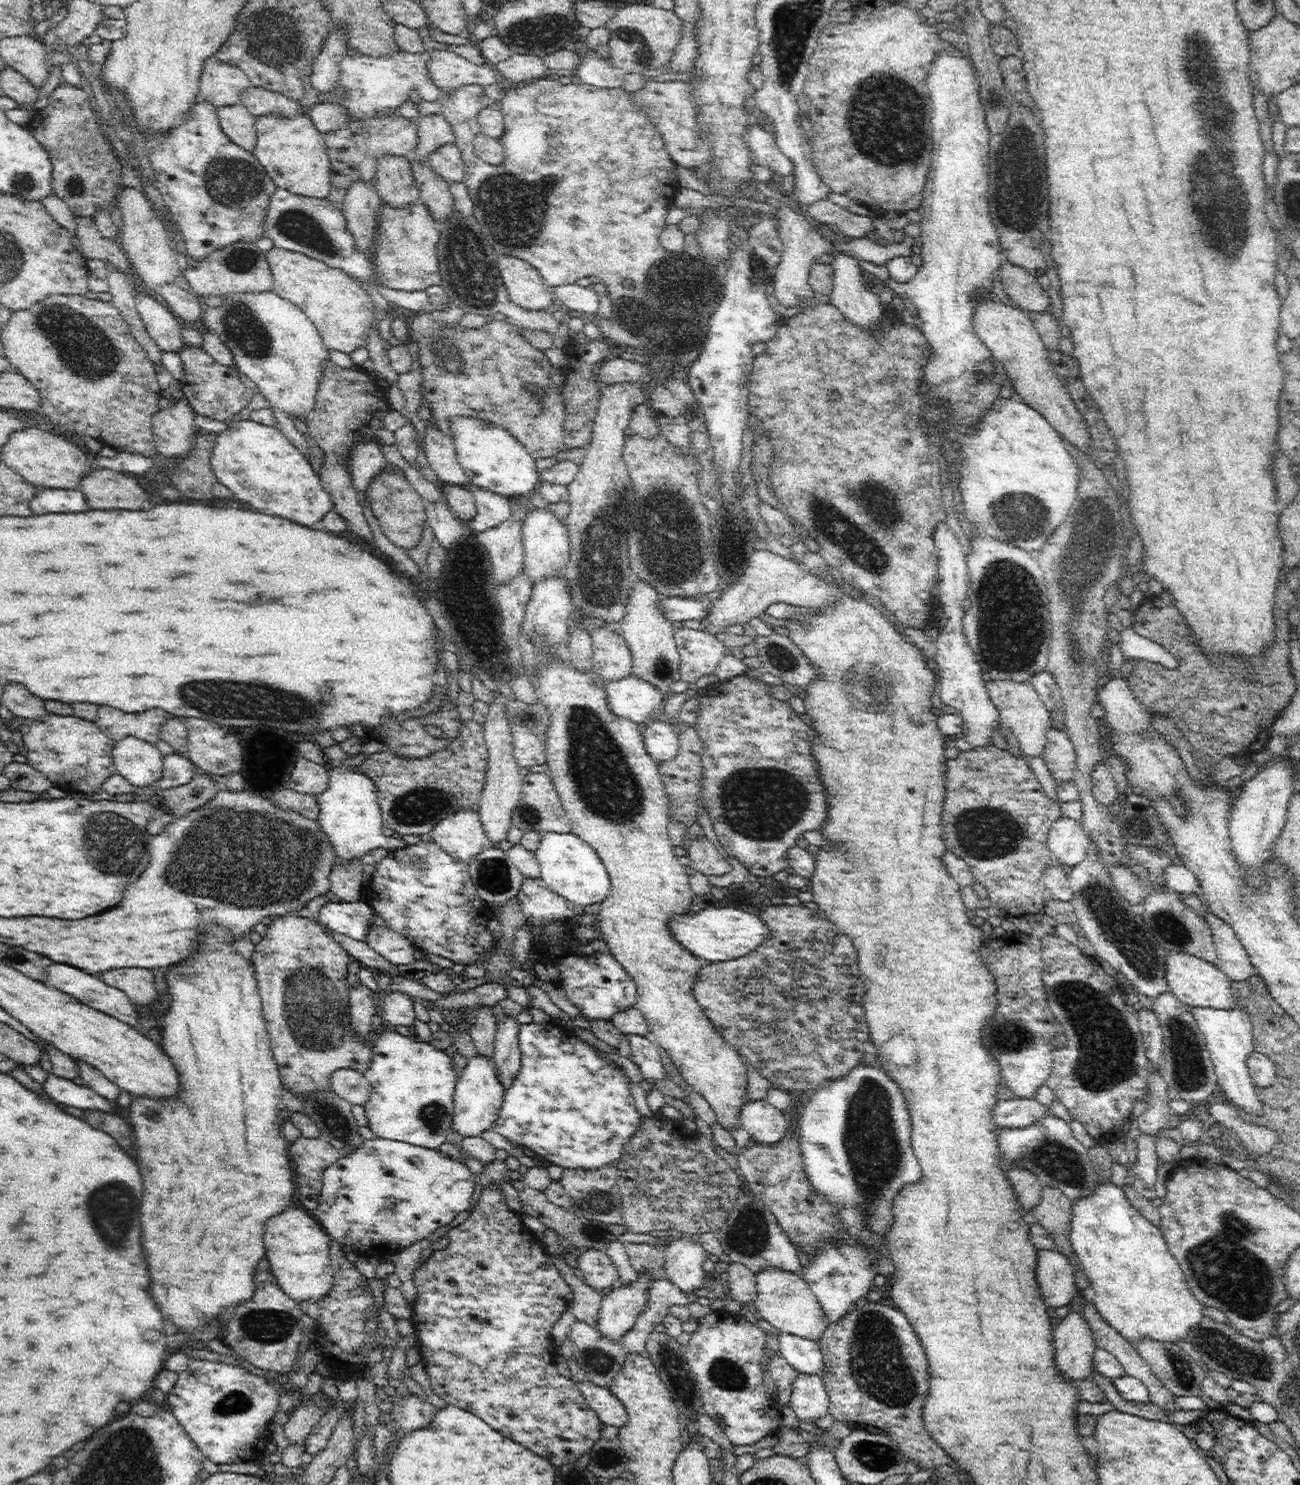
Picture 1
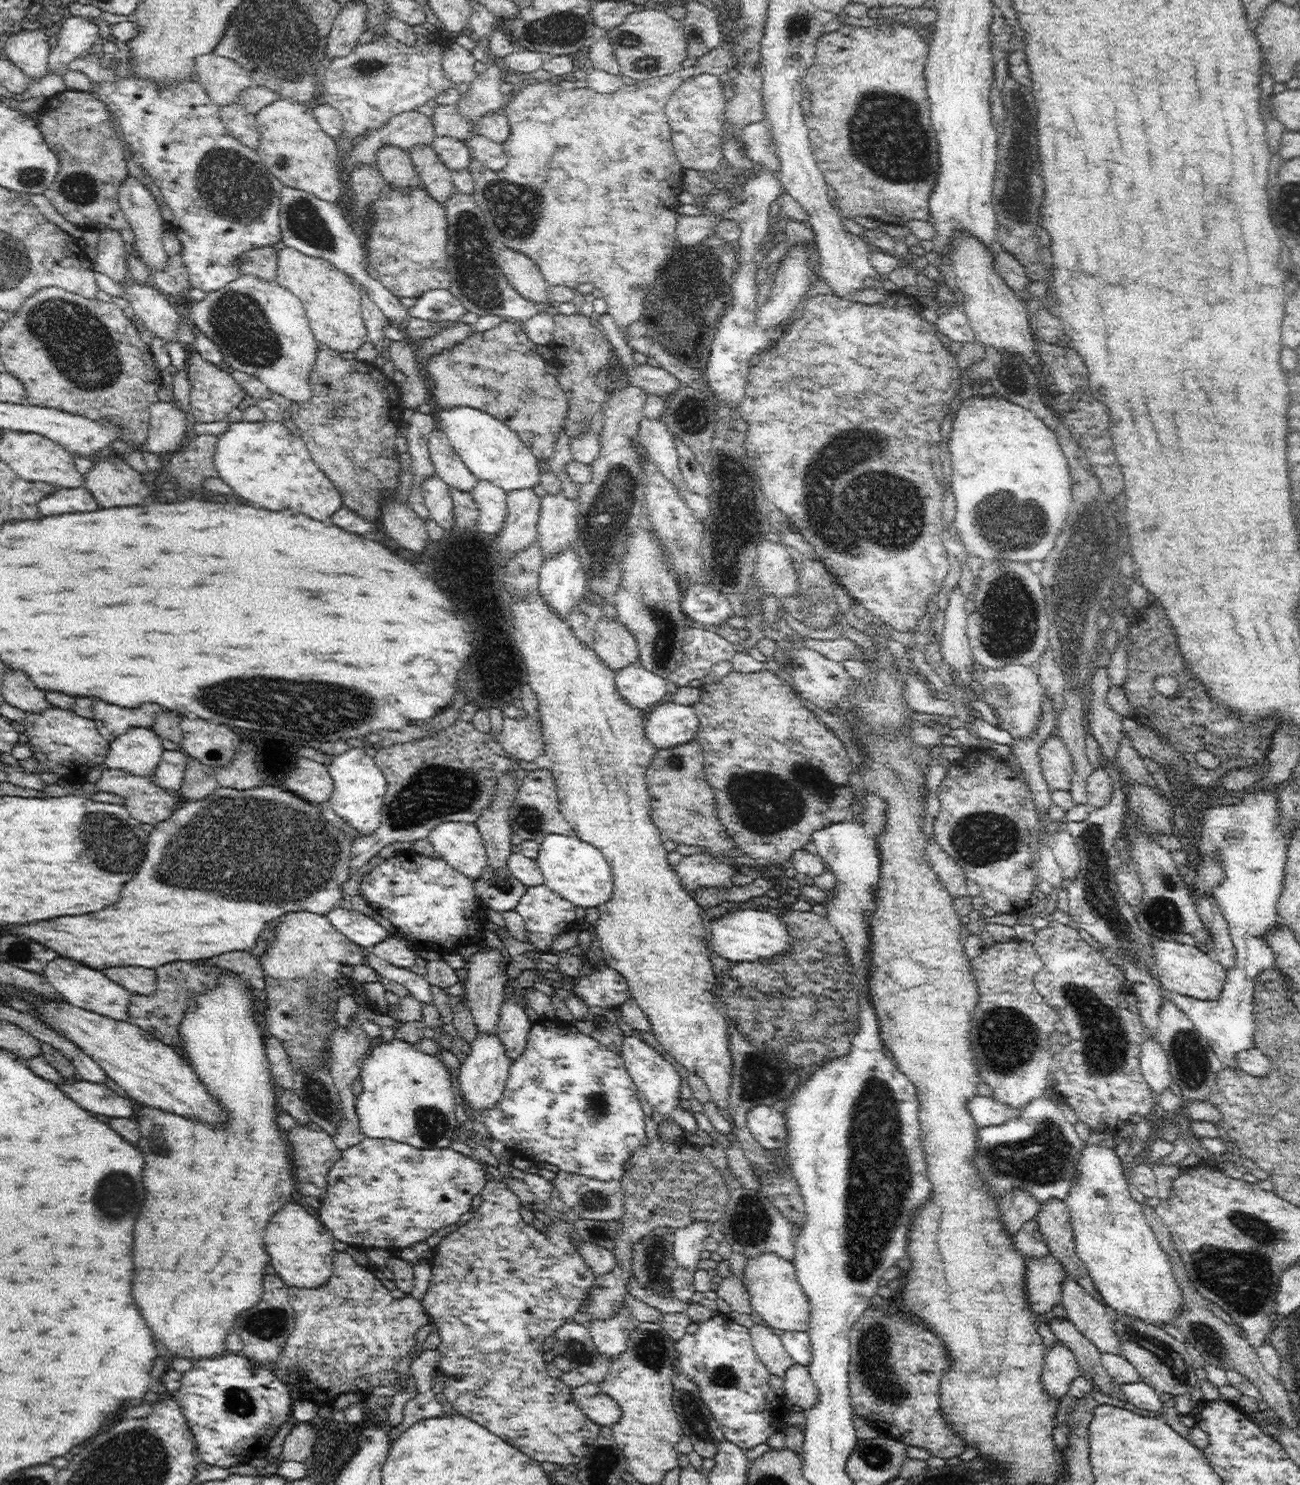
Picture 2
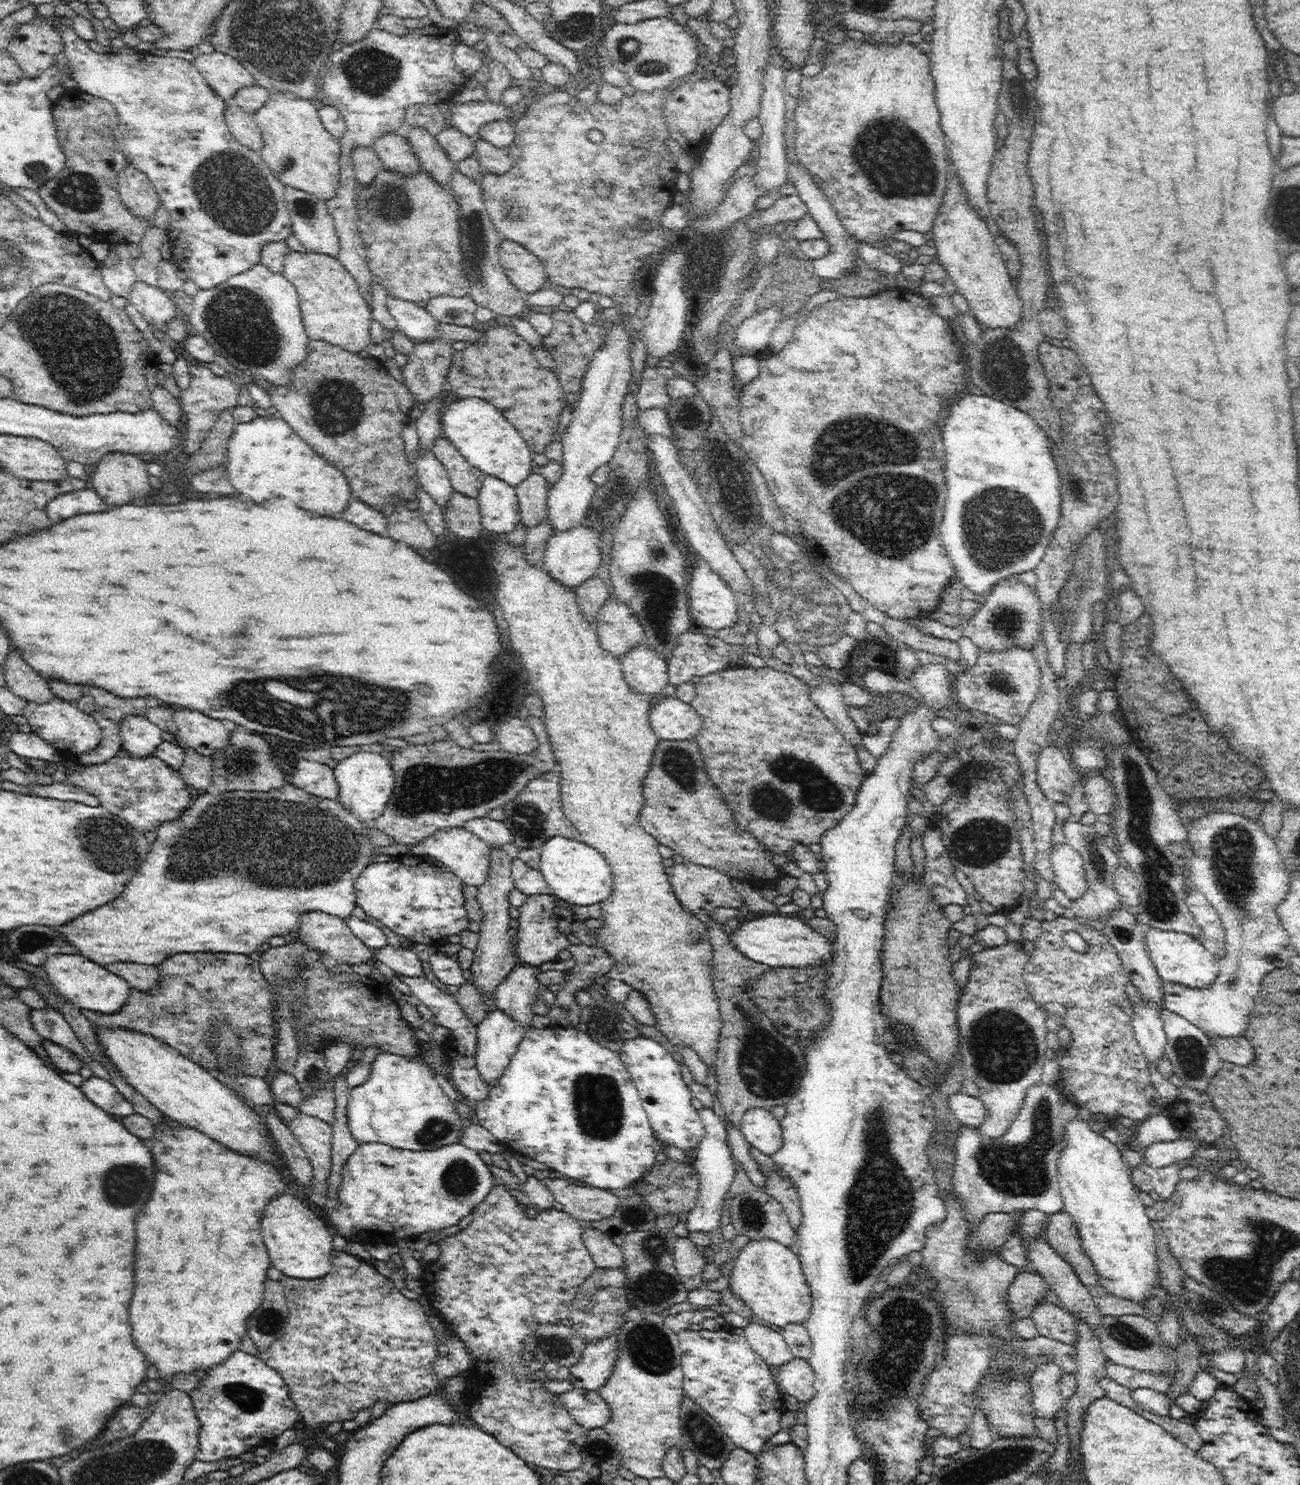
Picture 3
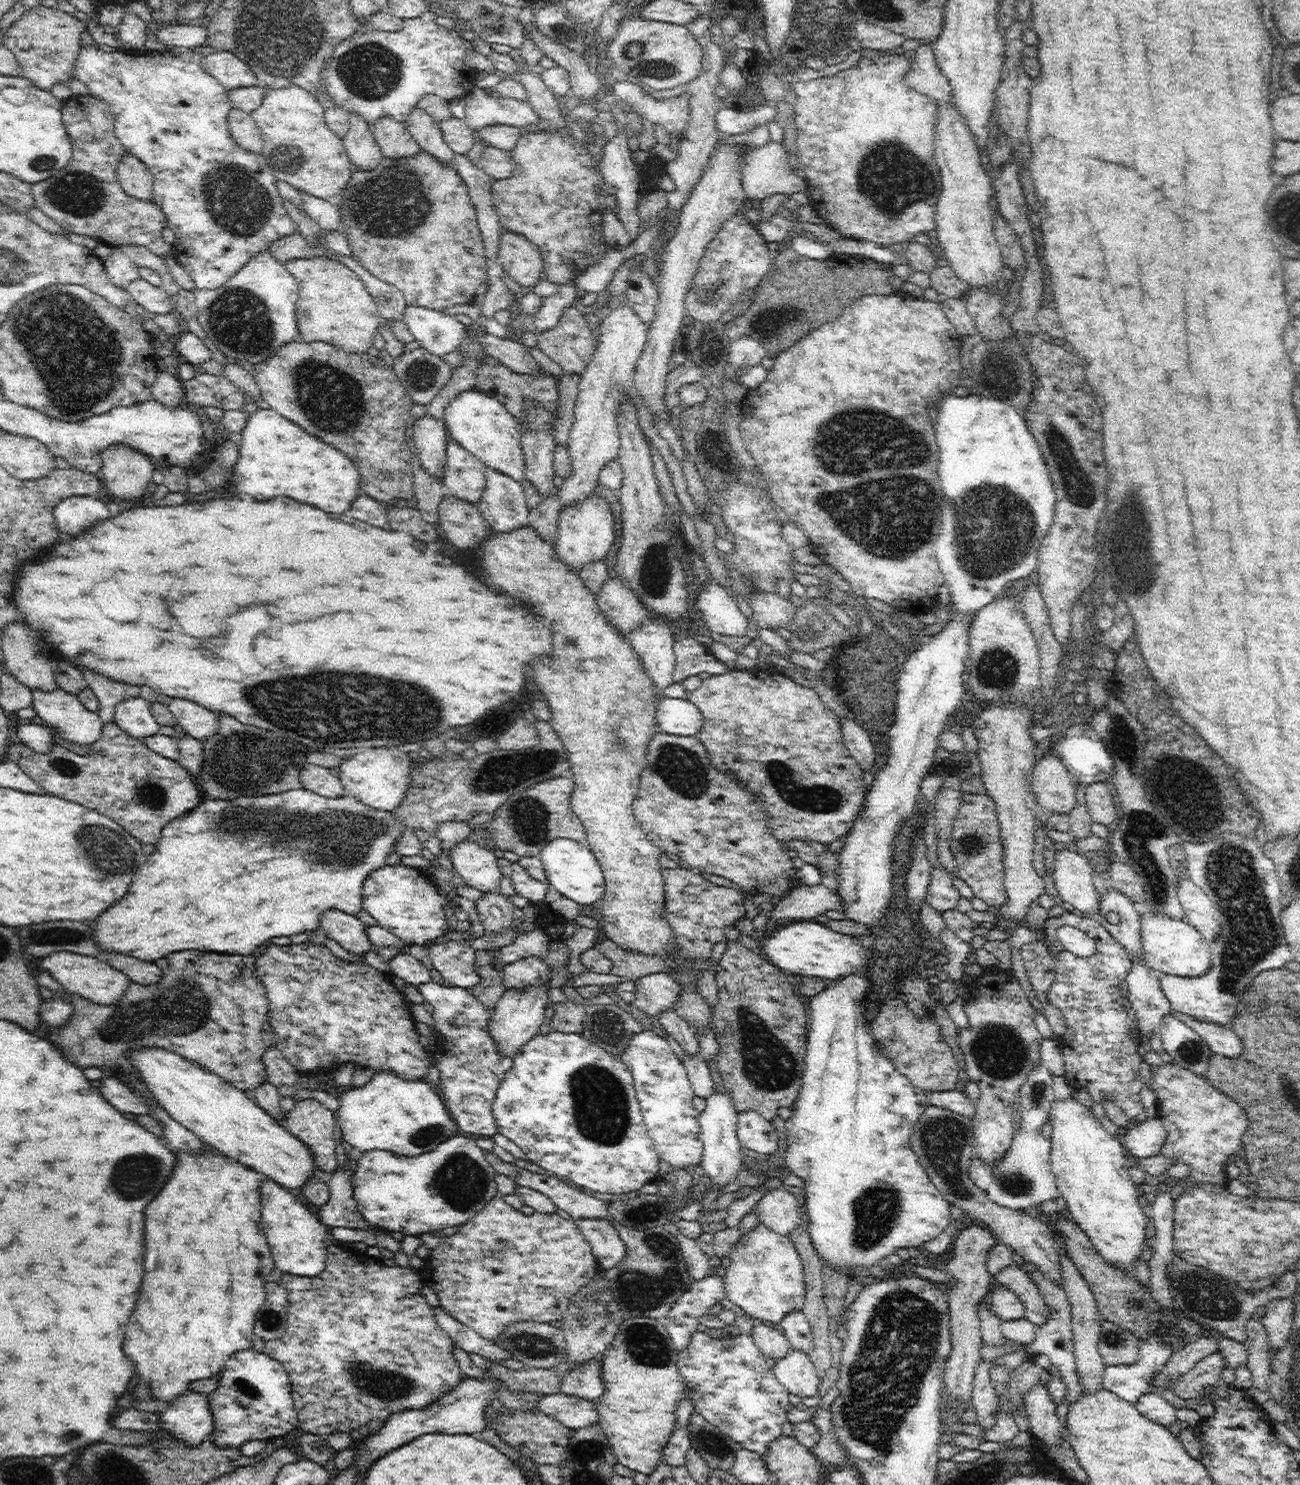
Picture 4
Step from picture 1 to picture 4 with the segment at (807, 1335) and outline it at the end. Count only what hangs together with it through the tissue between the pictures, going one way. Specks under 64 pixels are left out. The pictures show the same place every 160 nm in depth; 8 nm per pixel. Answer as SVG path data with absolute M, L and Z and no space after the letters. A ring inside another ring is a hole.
M758 1225L746 1232L730 1249L730 1265L723 1276L725 1293L730 1302L754 1318L779 1323L788 1313L802 1310L806 1300L803 1264L790 1234L780 1235Z

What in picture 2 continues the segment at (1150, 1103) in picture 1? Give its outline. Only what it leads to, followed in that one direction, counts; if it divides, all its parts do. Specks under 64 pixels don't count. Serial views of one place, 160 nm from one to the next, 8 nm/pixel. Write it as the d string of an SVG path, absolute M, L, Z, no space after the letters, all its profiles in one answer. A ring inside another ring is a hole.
M1148 1040L1139 1059L1143 1080L1150 1088L1151 1094L1158 1098L1172 1083L1166 1054L1161 1051L1157 1042Z

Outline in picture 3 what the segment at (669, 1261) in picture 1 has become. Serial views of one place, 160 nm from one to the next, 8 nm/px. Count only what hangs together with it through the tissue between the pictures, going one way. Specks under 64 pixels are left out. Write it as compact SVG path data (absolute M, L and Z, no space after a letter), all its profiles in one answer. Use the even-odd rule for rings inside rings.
M710 1109L699 1110L702 1121L704 1121L706 1136L699 1144L697 1159L692 1162L697 1168L701 1178L701 1201L697 1207L694 1207L684 1219L688 1239L696 1233L710 1233L712 1230L719 1228L721 1205L723 1197L727 1194L730 1184L735 1175L735 1164L729 1148L726 1146L726 1129L723 1121L718 1115Z

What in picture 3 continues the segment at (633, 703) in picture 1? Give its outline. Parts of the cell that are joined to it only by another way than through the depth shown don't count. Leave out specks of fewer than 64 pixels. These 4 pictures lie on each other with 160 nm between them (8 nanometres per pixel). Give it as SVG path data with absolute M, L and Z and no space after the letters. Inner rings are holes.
M644 644L637 649L631 650L619 663L620 671L622 671L622 679L626 682L628 688L636 694L640 693L640 695L653 698L669 686L666 661L662 657L658 657L656 653L646 649L646 645Z

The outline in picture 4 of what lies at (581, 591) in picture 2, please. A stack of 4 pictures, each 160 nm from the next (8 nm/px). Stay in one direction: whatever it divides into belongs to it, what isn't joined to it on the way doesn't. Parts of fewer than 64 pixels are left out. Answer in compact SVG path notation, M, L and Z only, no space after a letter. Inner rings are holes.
M598 496L580 501L577 505L570 505L569 509L562 509L557 524L557 537L554 540L559 562L563 562L563 566L570 566L575 572L580 572L584 566L590 566L590 562L605 560L608 550L616 540L613 518L610 503Z

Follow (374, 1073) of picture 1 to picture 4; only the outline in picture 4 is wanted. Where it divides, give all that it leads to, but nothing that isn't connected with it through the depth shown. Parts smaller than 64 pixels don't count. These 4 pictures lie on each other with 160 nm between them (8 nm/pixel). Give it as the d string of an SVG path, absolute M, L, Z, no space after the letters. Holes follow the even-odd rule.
M378 1070L365 1086L353 1088L340 1095L339 1109L336 1111L336 1124L343 1140L362 1153L370 1150L392 1151L396 1155L416 1157L436 1150L438 1145L460 1133L460 1128L453 1119L437 1090L432 1090L426 1079L402 1079L394 1075L393 1070Z

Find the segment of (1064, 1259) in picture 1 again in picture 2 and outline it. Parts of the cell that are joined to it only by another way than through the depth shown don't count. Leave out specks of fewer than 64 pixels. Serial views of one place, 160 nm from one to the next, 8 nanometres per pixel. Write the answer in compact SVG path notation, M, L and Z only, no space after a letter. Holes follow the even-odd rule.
M1051 1252L1027 1260L1027 1287L1030 1303L1040 1315L1050 1315L1054 1306L1062 1305L1063 1284L1069 1278L1066 1265Z

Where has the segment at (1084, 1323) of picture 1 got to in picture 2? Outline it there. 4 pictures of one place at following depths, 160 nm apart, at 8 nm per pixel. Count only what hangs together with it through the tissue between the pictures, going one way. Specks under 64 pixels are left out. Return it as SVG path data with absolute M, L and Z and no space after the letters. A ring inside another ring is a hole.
M1059 1338L1047 1350L1042 1380L1044 1386L1056 1396L1069 1394L1072 1382L1083 1374L1074 1351Z

